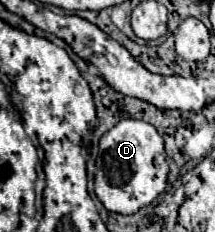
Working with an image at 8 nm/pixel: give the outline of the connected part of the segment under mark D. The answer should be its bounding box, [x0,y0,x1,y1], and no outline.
[95,119,169,215]

